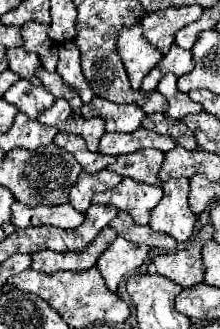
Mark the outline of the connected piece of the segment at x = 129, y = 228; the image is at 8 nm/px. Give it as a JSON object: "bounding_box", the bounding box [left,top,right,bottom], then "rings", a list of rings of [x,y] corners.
{"bounding_box":[110,213,176,251],"rings":[[[118,213],[118,217],[110,223],[112,229],[116,229],[118,235],[124,239],[138,243],[138,245],[148,245],[148,247],[158,247],[164,251],[174,251],[176,241],[164,233],[152,231],[148,225],[138,225],[128,213]]]}

